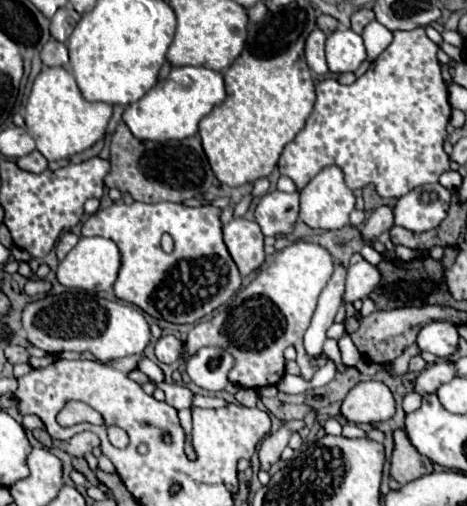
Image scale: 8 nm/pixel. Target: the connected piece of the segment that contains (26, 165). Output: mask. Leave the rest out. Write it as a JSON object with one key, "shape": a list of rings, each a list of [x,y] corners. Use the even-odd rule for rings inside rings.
{"shape":[[[32,151],[30,155],[20,157],[16,163],[18,163],[18,167],[22,167],[24,171],[30,171],[30,173],[42,173],[48,169],[48,161],[40,151]]]}

